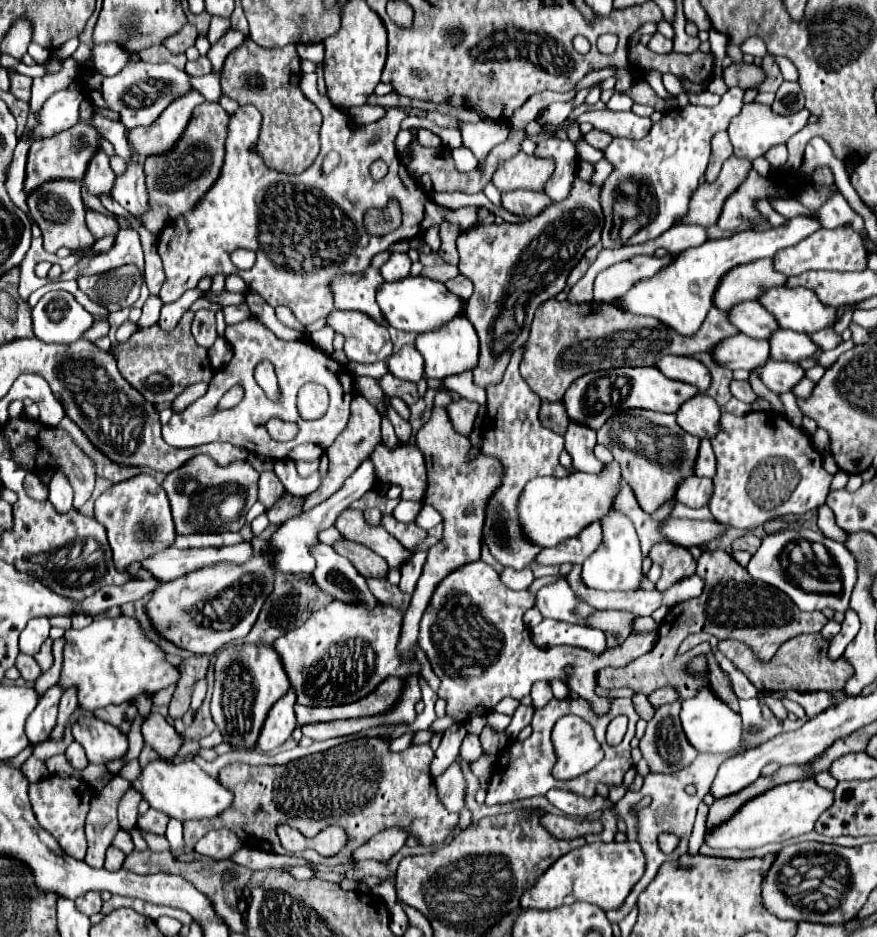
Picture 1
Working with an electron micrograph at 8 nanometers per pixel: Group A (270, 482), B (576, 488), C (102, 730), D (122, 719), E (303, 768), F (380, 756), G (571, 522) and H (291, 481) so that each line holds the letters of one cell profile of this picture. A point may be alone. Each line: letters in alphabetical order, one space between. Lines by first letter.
A
B G
C
D
E F
H

